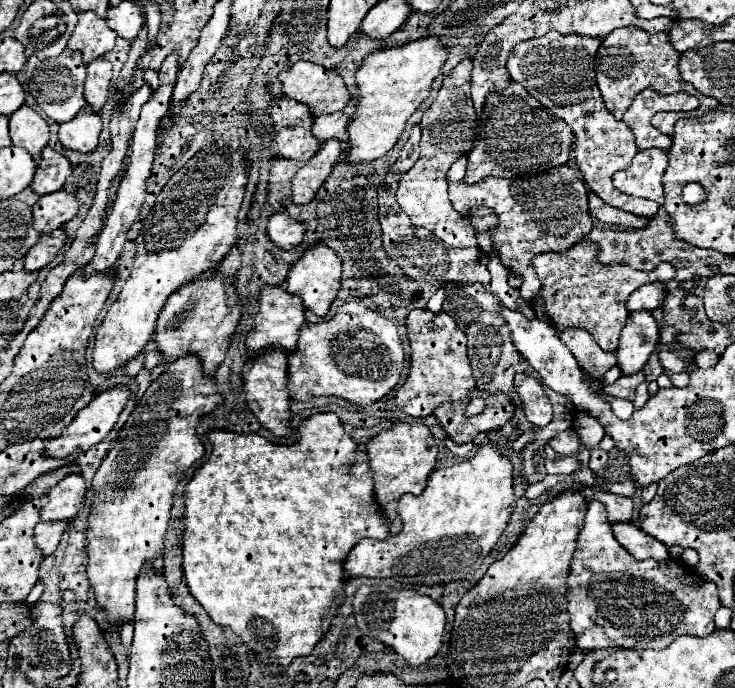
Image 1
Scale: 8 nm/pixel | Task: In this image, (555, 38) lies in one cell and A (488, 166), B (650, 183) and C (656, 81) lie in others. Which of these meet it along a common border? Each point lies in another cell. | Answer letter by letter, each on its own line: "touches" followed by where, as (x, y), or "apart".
A: touches (542, 104)
B: touches (625, 192)
C: touches (598, 86)

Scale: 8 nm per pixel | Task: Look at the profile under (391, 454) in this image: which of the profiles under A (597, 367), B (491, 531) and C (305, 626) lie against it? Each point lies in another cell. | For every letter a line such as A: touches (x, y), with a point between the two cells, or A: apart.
A: apart
B: touches (405, 494)
C: touches (374, 492)

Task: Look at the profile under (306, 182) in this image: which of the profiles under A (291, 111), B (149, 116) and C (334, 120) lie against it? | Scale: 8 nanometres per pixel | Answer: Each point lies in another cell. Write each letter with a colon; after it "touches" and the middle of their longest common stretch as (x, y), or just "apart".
A: touches (316, 153)
B: apart
C: touches (335, 138)

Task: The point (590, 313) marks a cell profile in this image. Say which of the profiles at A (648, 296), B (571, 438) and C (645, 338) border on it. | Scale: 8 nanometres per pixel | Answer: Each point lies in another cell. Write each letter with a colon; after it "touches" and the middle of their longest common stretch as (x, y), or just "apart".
A: touches (638, 288)
B: apart
C: touches (621, 331)

